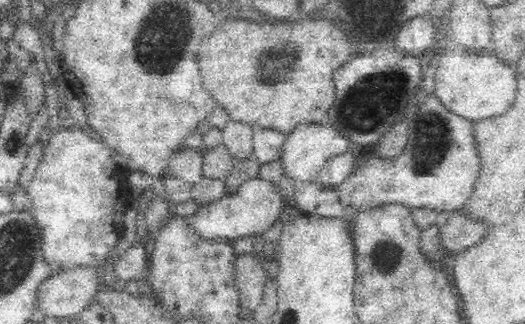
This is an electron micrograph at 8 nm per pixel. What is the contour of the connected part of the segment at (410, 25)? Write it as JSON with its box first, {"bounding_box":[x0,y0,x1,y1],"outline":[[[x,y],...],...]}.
{"bounding_box":[391,17,434,59],"outline":[[[417,17],[406,22],[391,42],[394,50],[404,59],[419,59],[424,53],[429,52],[433,39],[434,32],[430,22],[424,17]]]}

